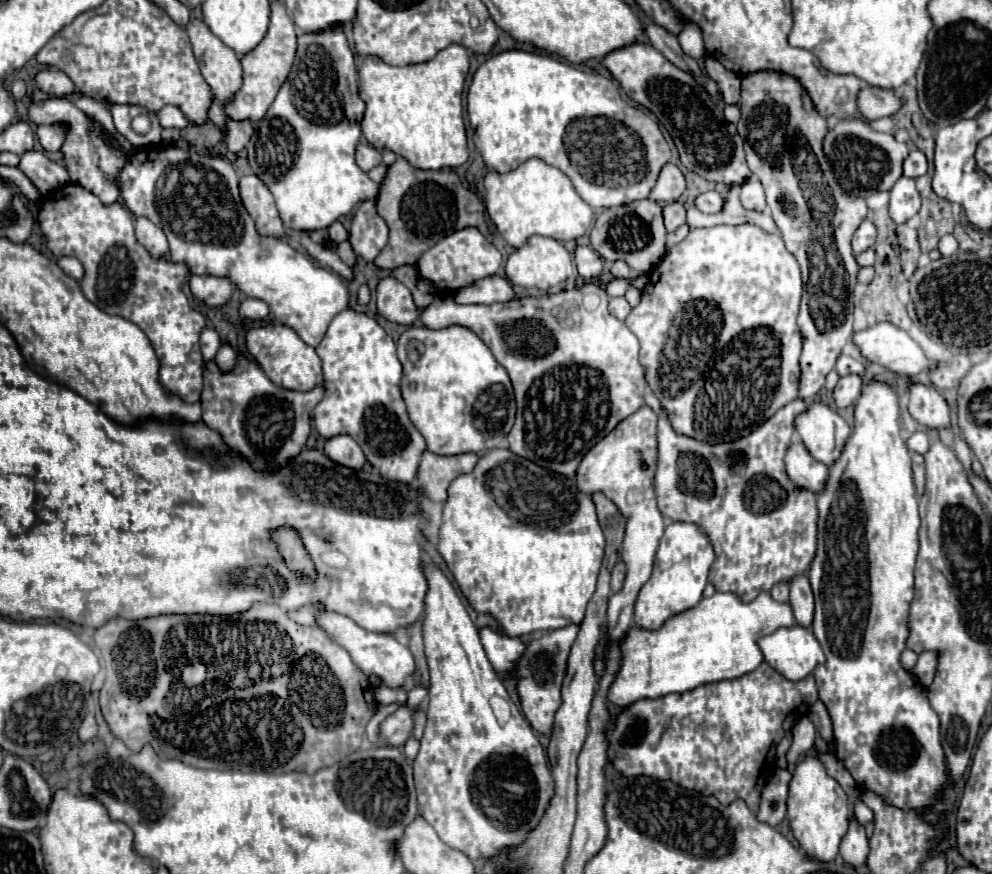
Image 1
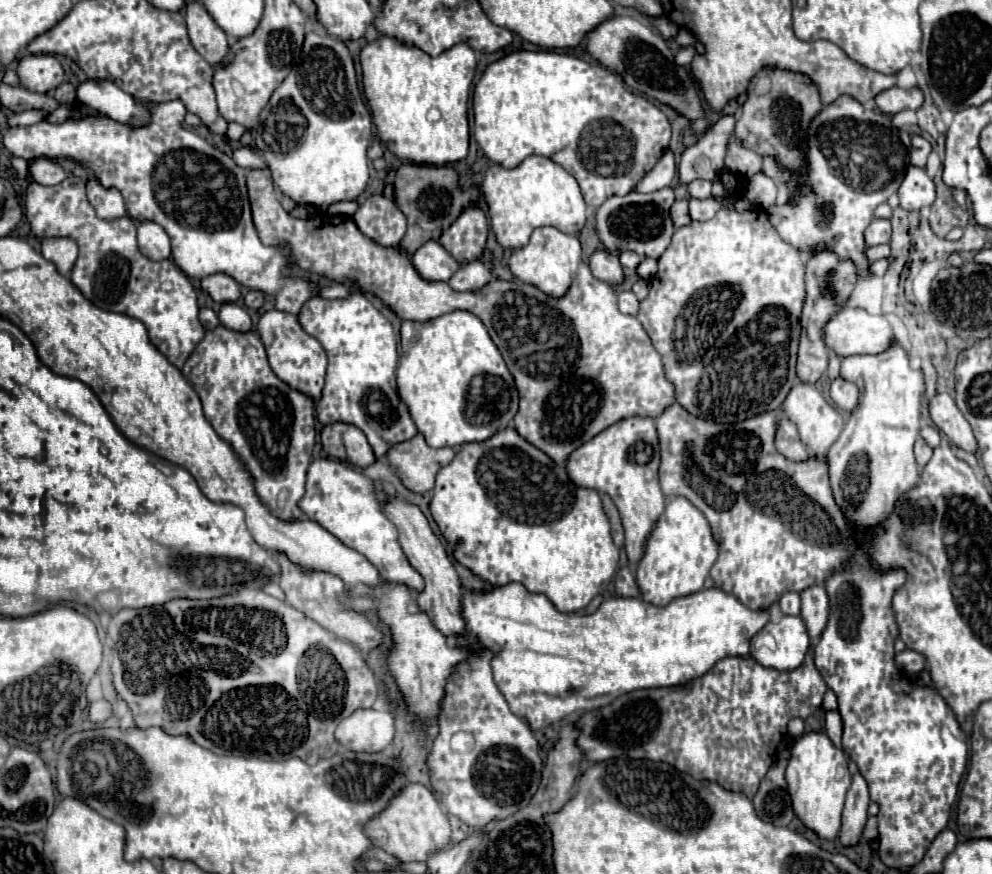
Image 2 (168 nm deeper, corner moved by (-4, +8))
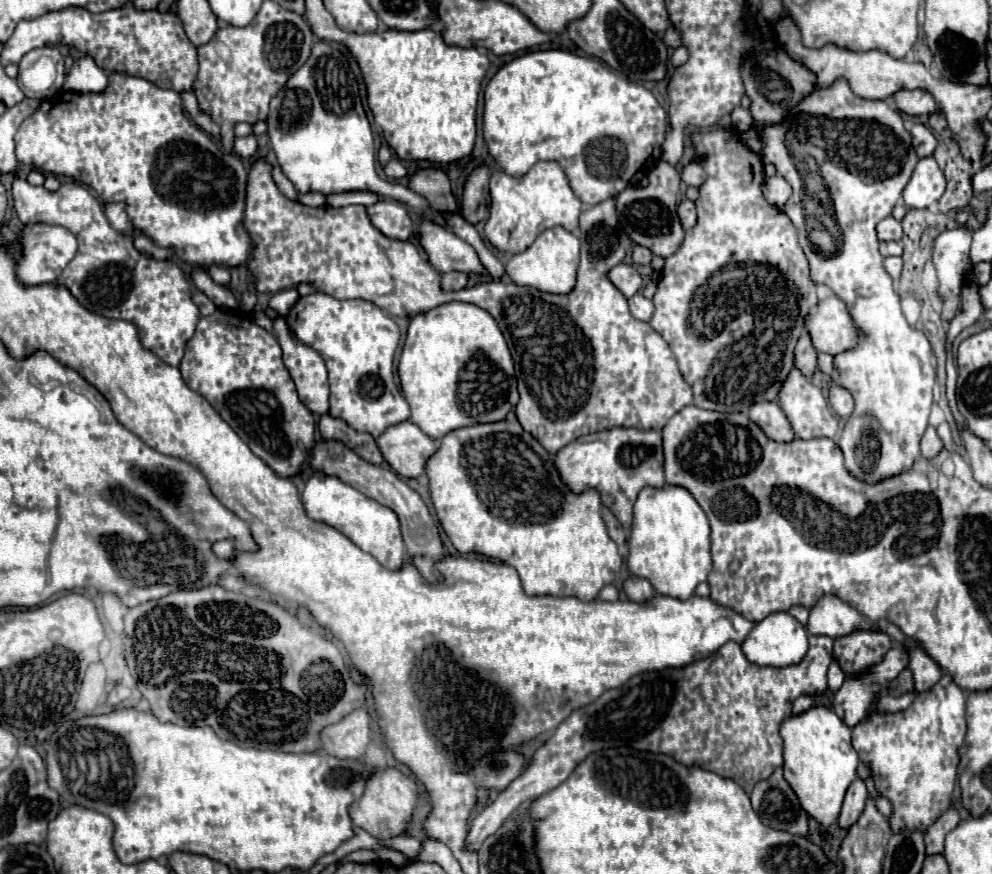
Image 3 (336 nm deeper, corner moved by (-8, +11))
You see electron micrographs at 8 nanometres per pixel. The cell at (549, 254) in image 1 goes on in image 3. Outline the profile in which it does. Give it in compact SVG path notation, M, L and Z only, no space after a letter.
M552 227L552 229L546 229L524 253L514 255L506 263L506 275L516 285L536 287L538 291L544 291L544 293L562 295L574 289L578 261L580 261L580 241L564 227Z

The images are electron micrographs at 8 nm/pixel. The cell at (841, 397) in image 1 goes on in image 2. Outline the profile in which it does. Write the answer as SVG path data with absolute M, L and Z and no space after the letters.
M836 378L830 386L830 396L838 404L840 410L850 412L858 402L858 388L856 388L856 384L852 384L844 378Z

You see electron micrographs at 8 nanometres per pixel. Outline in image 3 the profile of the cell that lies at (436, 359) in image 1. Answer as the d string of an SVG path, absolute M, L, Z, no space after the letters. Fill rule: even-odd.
M450 301L412 317L398 375L410 405L410 421L432 439L452 429L500 421L518 403L514 361L506 339L494 317L472 303ZM428 347L436 347L430 361Z

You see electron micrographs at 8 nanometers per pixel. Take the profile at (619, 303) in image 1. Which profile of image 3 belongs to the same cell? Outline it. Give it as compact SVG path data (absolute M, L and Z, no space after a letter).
M636 293L634 297L628 299L630 305L630 313L638 319L638 321L650 321L654 315L654 303L650 299L646 299L642 293Z

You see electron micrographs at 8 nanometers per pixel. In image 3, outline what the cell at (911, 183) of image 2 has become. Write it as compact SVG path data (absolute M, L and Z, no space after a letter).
M934 157L918 161L910 183L904 189L904 203L910 209L926 209L936 203L946 189L946 179Z

